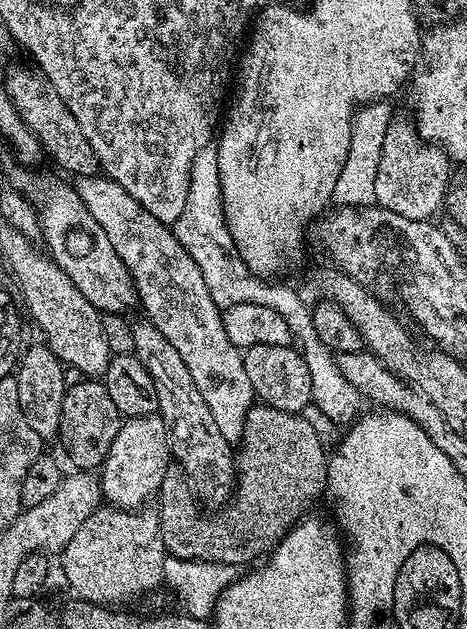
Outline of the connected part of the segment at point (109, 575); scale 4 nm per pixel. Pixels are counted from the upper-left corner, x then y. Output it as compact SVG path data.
M104 504L89 516L78 532L74 532L74 540L64 546L62 557L64 578L79 601L90 602L94 606L120 608L123 602L132 602L163 583L166 551L160 531L160 512L156 508L148 509L117 510L114 506Z

